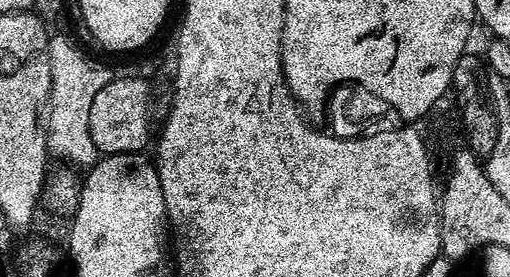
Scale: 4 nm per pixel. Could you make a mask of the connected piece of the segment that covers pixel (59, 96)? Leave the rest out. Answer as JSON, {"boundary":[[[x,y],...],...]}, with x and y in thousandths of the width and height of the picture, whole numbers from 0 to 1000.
{"boundary":[[[106,123],[96,148],[100,220],[100,336],[92,375],[92,513],[98,549],[129,574],[143,610],[173,610],[190,585],[194,549],[178,509],[178,375],[186,336],[202,321],[218,282],[218,260],[190,213],[165,199],[147,159],[120,126]]]}

